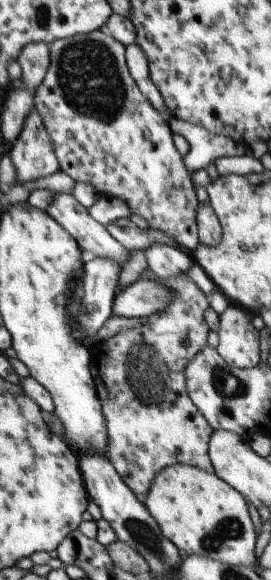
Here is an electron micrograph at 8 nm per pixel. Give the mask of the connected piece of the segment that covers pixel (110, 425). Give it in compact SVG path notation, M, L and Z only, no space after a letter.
M145 268L140 276L143 280L163 282L165 288L173 294L171 302L165 306L165 311L149 314L147 322L141 322L140 327L121 330L108 340L101 340L90 348L90 372L109 434L109 450L107 450L109 461L123 483L140 502L145 503L145 496L153 480L167 466L181 464L214 473L208 454L209 440L214 431L189 398L187 376L185 376L189 362L207 345L207 338L211 331L204 314L208 308L211 308L210 302L207 301L210 300L210 296L195 284L189 274L161 278Z

